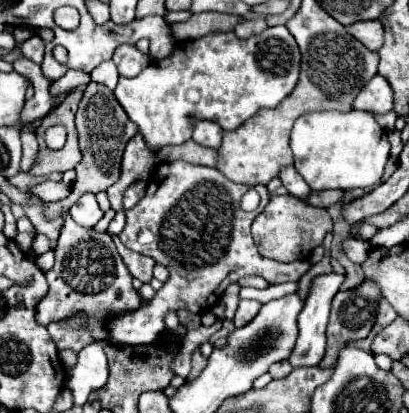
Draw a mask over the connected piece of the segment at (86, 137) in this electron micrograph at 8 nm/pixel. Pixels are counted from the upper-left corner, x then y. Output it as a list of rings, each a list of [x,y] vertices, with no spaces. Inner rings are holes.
[[[99,82],[87,84],[75,122],[77,122],[77,132],[79,132],[79,146],[83,152],[83,160],[75,166],[79,180],[71,186],[71,194],[65,200],[47,204],[45,214],[49,218],[57,218],[59,214],[63,216],[85,192],[97,194],[101,190],[107,190],[111,184],[115,184],[119,180],[121,156],[123,156],[125,144],[137,134],[135,124],[127,120],[127,114],[123,112],[123,108],[119,108],[119,102],[115,100],[113,92],[105,84],[99,84]]]

